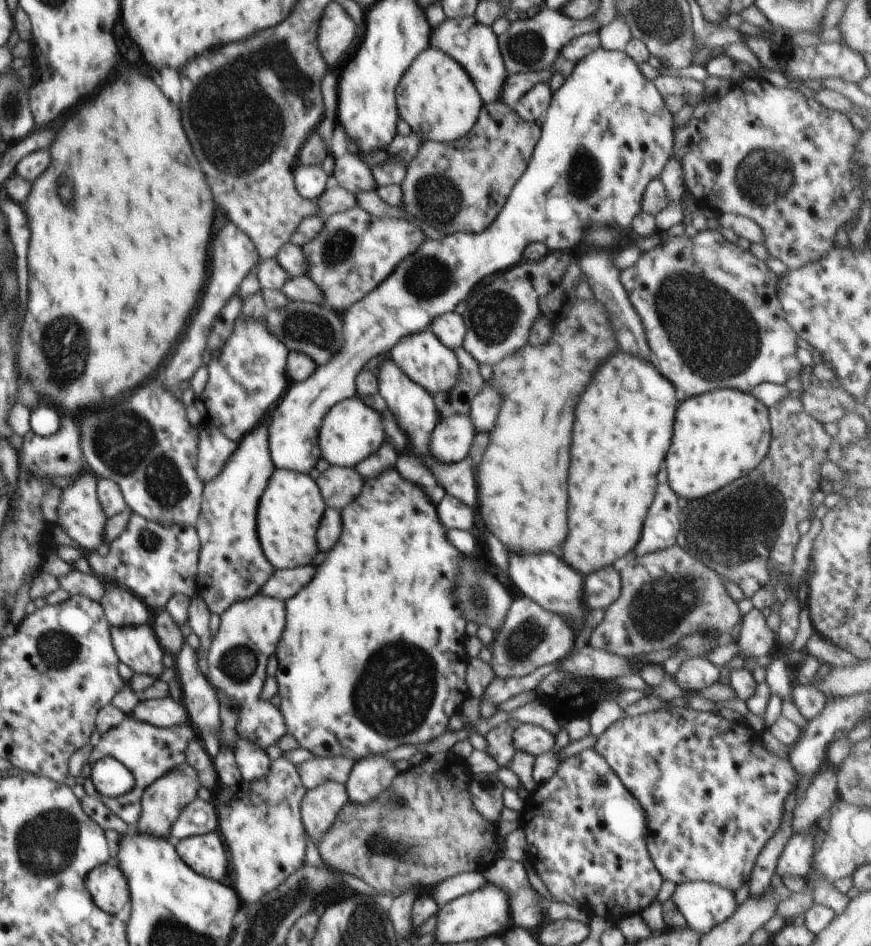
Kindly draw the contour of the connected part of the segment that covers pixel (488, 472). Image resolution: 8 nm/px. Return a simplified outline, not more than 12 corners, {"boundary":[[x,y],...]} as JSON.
{"boundary":[[598,300],[493,367],[484,524],[544,552],[568,532],[578,394],[618,348]]}

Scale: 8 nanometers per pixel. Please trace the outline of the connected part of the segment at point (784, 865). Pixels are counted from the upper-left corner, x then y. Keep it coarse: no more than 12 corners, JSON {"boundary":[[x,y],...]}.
{"boundary":[[794,832],[775,873],[806,877],[813,865],[814,836]]}

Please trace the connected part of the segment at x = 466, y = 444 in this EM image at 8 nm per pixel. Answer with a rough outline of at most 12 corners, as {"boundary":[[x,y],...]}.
{"boundary":[[452,415],[430,433],[431,456],[457,463],[477,435],[469,415]]}

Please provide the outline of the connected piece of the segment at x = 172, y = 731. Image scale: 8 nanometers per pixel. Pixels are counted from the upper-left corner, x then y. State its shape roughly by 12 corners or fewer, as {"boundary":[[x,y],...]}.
{"boundary":[[126,716],[101,734],[88,763],[115,758],[134,786],[98,796],[134,833],[146,788],[186,763],[188,722],[163,729]]}

